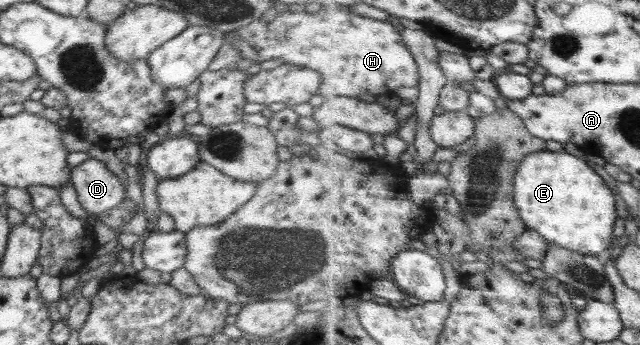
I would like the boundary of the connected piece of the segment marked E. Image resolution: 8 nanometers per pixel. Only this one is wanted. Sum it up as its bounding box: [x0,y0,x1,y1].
[515,150,618,255]

